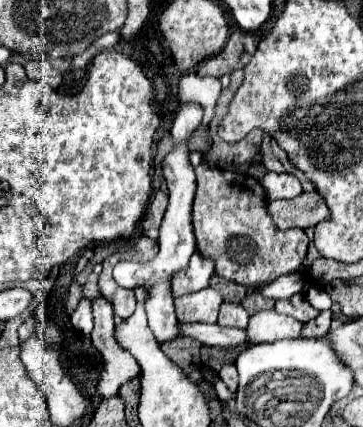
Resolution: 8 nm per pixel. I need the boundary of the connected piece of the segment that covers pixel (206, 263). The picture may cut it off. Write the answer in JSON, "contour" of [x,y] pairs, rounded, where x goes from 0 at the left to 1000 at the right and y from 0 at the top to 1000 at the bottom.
{"contour":[[[532,595],[521,623],[510,632],[477,642],[477,651],[471,651],[477,698],[532,689],[532,684],[548,684],[548,679],[570,674],[587,632],[592,632],[587,609],[570,609],[548,595]]]}

